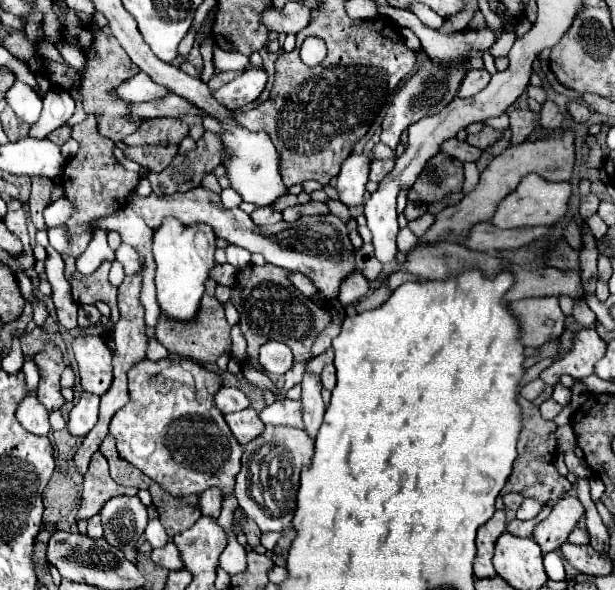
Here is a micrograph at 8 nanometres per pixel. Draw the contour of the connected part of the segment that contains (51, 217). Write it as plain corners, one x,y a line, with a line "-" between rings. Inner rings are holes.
60,197
58,201
54,201
52,205
44,209
44,221
48,227
54,227
54,225
64,223
64,219
70,219
72,213
74,213
72,201
68,201
66,197

